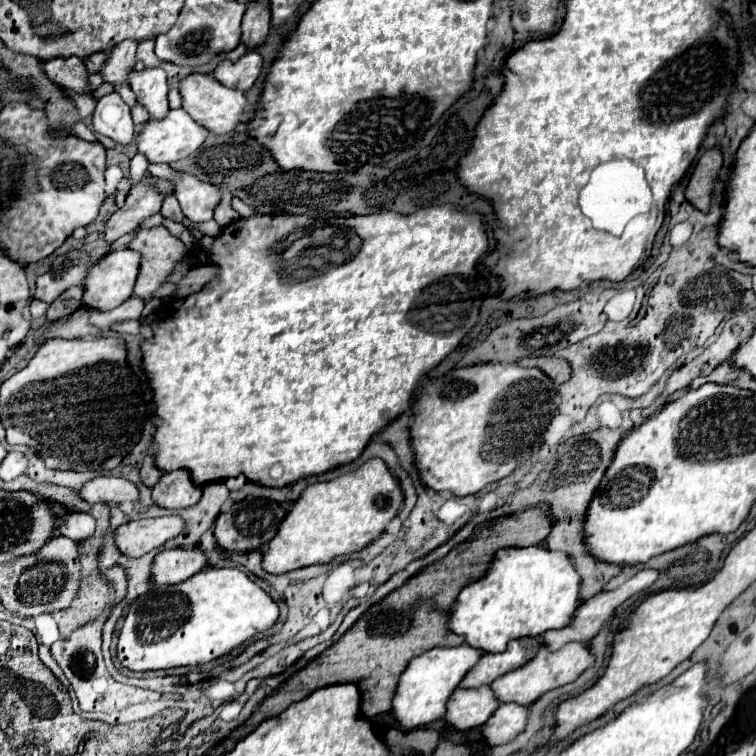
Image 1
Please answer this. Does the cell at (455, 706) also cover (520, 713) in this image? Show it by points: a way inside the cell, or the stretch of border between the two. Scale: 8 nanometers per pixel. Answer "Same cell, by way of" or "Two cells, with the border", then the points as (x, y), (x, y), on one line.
Two cells, with the border (481, 728), (489, 720), (489, 717), (491, 717), (491, 715), (493, 715), (493, 713), (498, 708), (500, 708), (500, 703)

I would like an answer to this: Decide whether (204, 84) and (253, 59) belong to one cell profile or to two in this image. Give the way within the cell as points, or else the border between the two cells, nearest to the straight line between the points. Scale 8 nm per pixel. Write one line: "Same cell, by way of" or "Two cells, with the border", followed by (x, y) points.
Two cells, with the border (212, 74), (212, 76), (215, 76), (215, 79), (217, 79), (217, 81), (220, 81), (223, 85), (244, 92)

